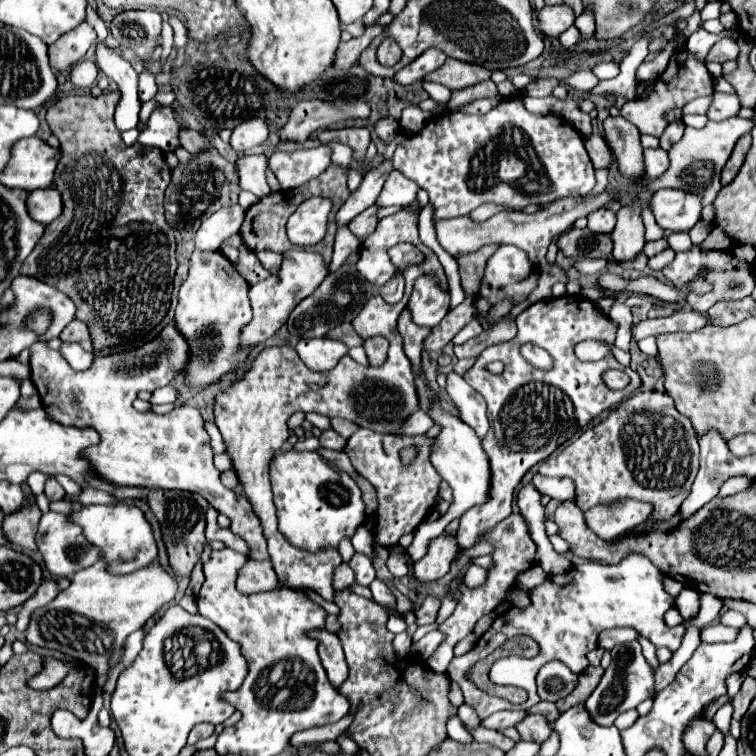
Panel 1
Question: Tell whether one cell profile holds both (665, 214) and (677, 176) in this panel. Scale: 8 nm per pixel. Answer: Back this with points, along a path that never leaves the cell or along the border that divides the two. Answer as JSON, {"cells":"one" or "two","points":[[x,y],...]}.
{"cells":"two","points":[[652,194],[654,192],[657,192],[658,190],[666,188],[680,189],[686,192],[691,192],[695,195],[700,195],[703,200],[703,205]]}

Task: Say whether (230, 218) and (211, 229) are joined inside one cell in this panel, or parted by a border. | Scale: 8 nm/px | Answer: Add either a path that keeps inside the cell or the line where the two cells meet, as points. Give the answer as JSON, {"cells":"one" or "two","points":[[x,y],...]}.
{"cells":"one","points":[[220,222]]}

